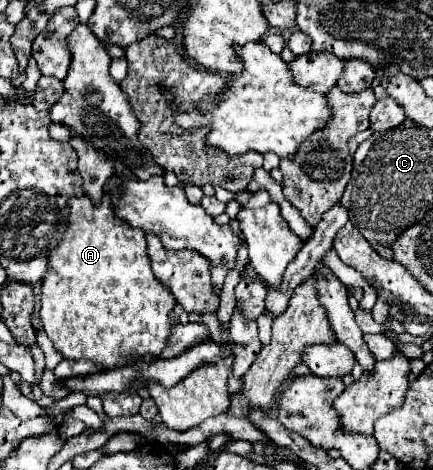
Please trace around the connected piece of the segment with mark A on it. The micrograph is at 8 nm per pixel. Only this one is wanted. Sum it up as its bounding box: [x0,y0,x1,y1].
[40,195,176,369]

